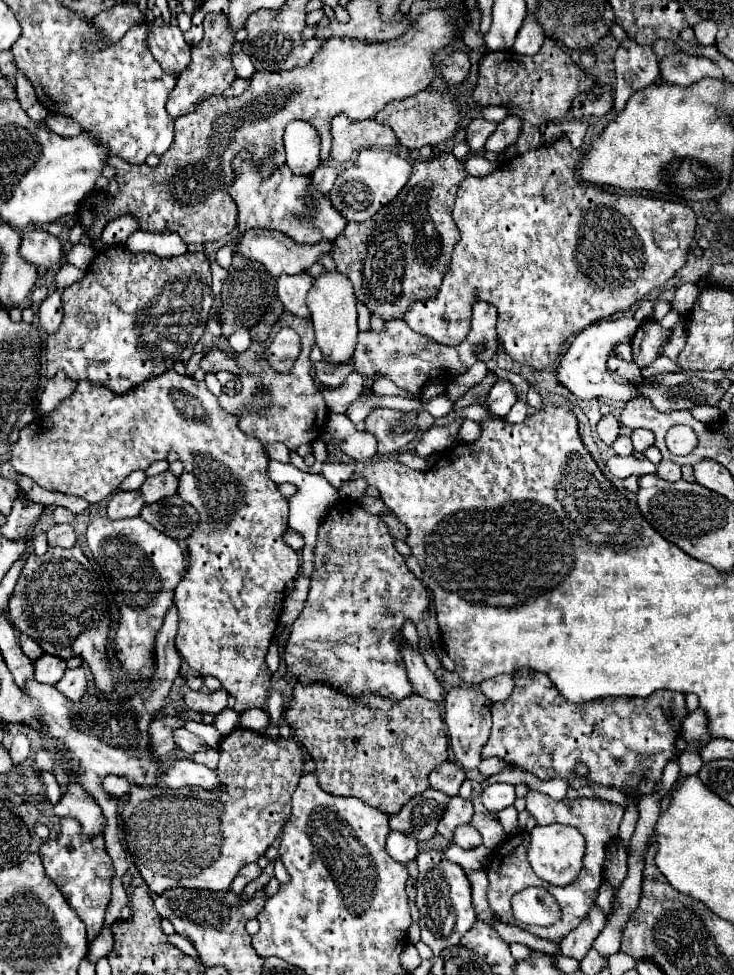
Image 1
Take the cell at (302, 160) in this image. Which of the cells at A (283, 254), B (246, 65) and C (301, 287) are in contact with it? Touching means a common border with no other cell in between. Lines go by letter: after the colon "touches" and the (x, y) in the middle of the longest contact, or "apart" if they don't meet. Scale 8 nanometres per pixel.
A: apart
B: apart
C: apart

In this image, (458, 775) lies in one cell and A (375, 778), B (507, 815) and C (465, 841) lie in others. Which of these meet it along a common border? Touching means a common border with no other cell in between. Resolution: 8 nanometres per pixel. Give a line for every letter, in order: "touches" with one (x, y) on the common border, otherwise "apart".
A: touches (433, 770)
B: apart
C: apart

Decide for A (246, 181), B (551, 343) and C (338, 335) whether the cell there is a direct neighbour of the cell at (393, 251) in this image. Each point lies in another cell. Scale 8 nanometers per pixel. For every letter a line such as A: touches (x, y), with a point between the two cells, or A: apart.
A: touches (341, 232)
B: touches (451, 252)
C: touches (350, 282)

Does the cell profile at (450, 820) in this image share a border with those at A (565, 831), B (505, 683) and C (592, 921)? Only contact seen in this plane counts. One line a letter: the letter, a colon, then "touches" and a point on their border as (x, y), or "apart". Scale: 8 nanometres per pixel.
A: apart
B: apart
C: apart

